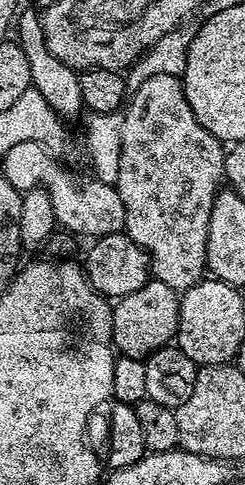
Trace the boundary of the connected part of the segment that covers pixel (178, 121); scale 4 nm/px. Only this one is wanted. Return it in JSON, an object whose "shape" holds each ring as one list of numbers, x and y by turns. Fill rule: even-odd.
{"shape":[[130,101,125,104,124,114,121,116,120,122,122,125,122,144,120,145,120,173,116,186,120,193,120,201,124,201,125,234,129,235,132,241,136,241,136,245,140,245,140,249,146,251,146,256,150,259,150,273,153,278,164,281,164,285,168,285,176,292,187,291,207,274,208,217,212,213,214,196,218,194,224,183,227,148,224,146,223,140,217,139,212,133,208,133,208,129,204,129,204,125,200,125,200,121,196,121,196,113,192,113,192,105,185,102,179,107,137,107,133,101]]}

